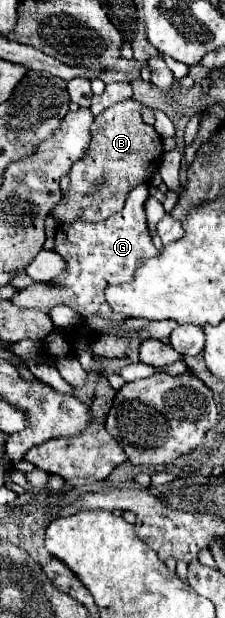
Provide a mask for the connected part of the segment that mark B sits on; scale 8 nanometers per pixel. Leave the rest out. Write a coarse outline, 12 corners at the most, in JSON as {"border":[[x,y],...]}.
{"border":[[134,99],[94,117],[88,153],[52,209],[104,221],[160,167]]}

